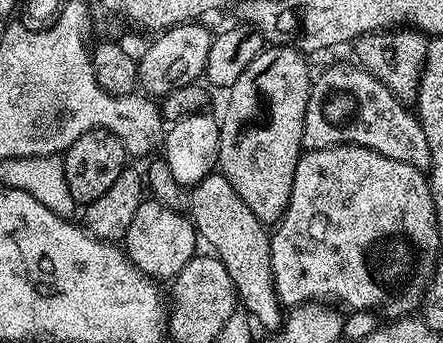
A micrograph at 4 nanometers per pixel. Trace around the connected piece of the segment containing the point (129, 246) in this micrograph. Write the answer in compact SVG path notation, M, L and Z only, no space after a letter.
M146 198L132 217L132 226L128 226L124 251L130 263L135 264L145 276L152 276L158 282L170 282L196 255L197 248L194 247L197 244L200 244L200 237L189 215L172 210L159 200Z

